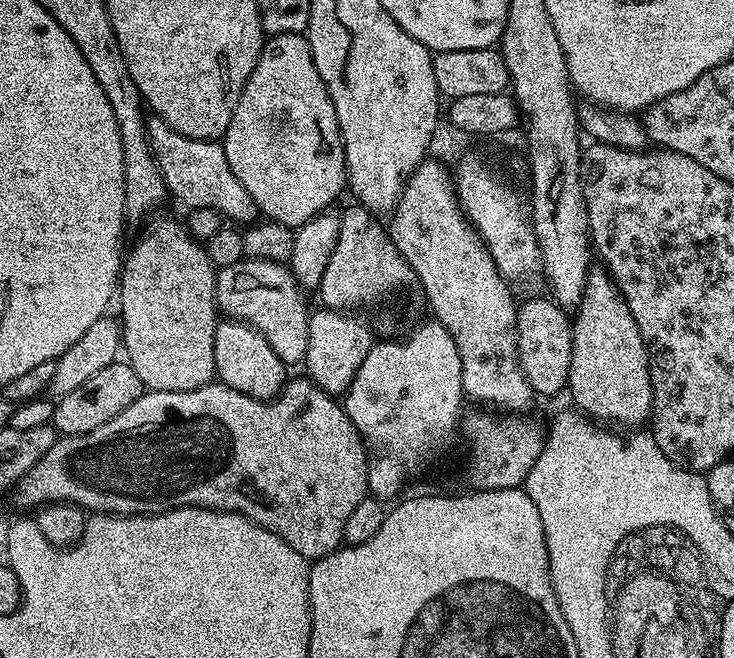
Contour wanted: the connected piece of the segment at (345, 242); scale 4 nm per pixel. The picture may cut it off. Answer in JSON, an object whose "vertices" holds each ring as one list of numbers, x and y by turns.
{"vertices":[[352,202,348,209,340,212,338,242,334,254,330,254,326,274,322,274,319,303,326,308,341,310,373,308,376,311,375,327,380,327,384,334,396,334,399,328,407,329,421,319,420,311,426,308,424,289,410,262,406,262,394,246,385,225,383,228,376,220,379,219,372,211,359,202]]}

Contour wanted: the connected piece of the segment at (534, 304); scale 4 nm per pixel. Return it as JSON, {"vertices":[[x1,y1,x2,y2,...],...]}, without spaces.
{"vertices":[[536,296,519,305,516,313,518,330,518,356,524,376,533,393,540,396,556,396,568,386,570,358,572,357,572,320,569,313,550,298]]}

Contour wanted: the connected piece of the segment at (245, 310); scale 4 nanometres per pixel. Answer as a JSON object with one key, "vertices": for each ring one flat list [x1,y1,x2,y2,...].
{"vertices":[[245,258,216,273,217,309,225,317,243,320,257,328,286,366,303,365,306,346,310,346,310,307,304,296,305,289,300,287,287,263]]}

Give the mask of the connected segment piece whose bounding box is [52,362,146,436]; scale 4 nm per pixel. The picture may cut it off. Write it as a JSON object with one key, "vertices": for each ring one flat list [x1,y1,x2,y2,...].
{"vertices":[[117,362,106,366,99,374,94,374,78,390,70,390,70,394,59,397,55,401,56,409,52,415,52,424,60,436,81,436,90,430,98,430,110,418,118,418,126,406,130,406,145,391,143,382,134,374,131,364]]}

